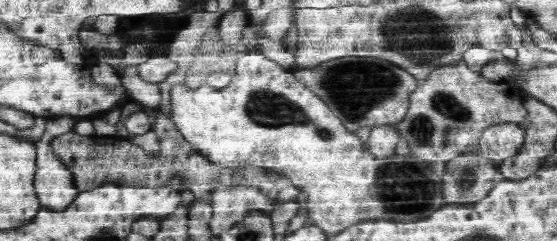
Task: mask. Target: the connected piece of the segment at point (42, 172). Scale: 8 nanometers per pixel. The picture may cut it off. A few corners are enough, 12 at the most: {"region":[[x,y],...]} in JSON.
{"region":[[72,117],[47,119],[36,141],[34,185],[42,209],[64,210],[79,194],[52,139]]}

